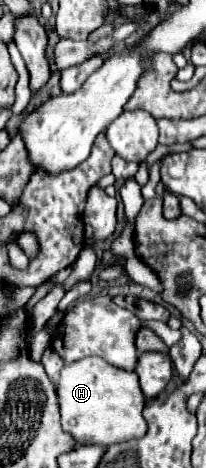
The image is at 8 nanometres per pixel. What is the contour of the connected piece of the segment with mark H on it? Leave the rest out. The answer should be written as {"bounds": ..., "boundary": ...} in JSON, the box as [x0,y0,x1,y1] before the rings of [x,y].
{"bounds":[58,357,148,447],"boundary":[[[86,357],[66,365],[60,373],[58,397],[62,429],[72,433],[78,443],[108,447],[142,437],[148,431],[148,425],[142,417],[146,397],[140,389],[138,375],[134,371],[108,365],[106,361],[100,361],[100,357]]]}

